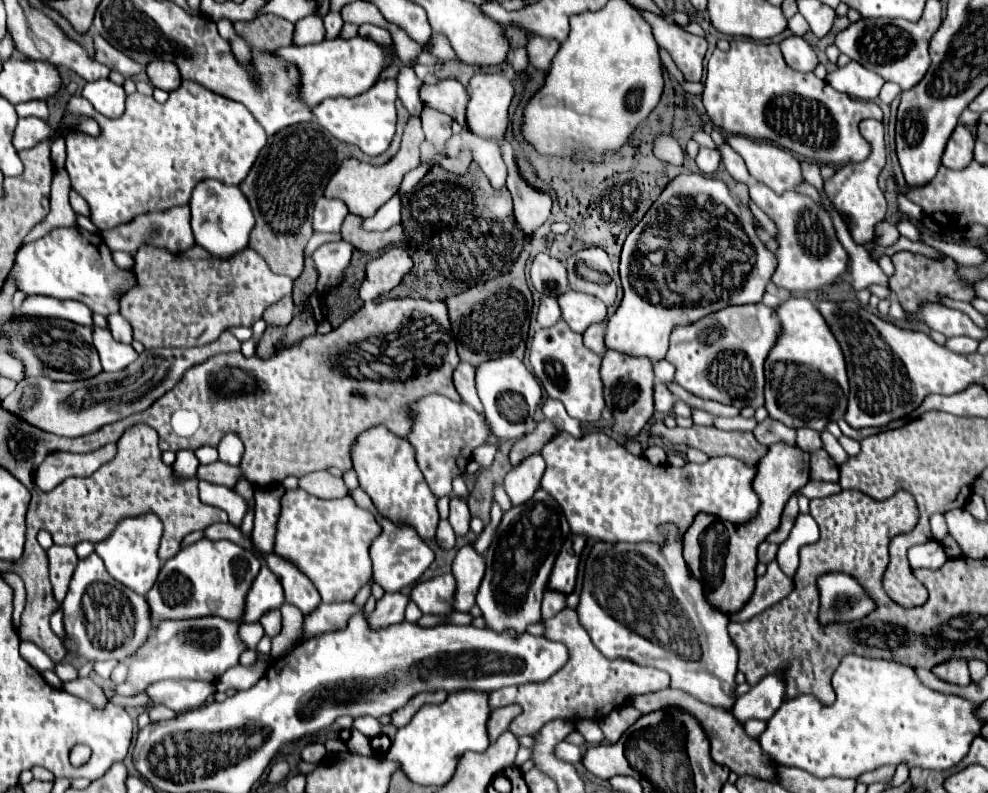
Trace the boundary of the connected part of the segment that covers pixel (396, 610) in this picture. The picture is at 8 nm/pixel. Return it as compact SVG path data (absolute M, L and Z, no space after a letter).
M386 593L386 595L376 603L376 609L366 615L368 627L384 629L384 627L388 627L388 625L402 623L402 621L404 621L406 603L408 603L408 597L406 597L406 595L402 595L402 593Z

